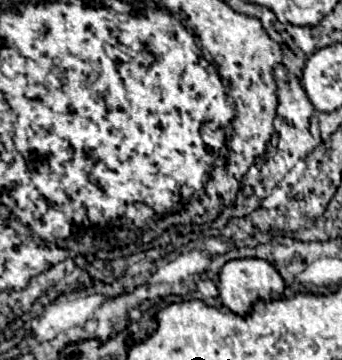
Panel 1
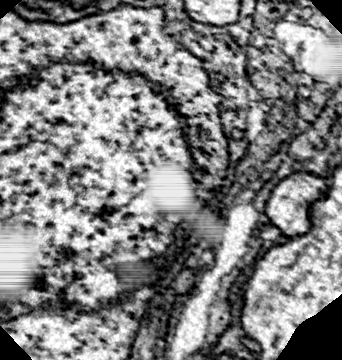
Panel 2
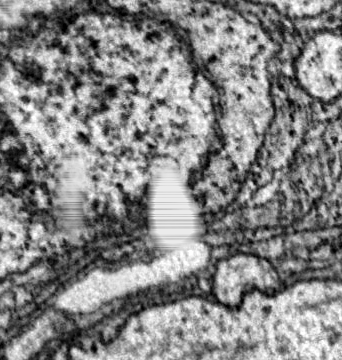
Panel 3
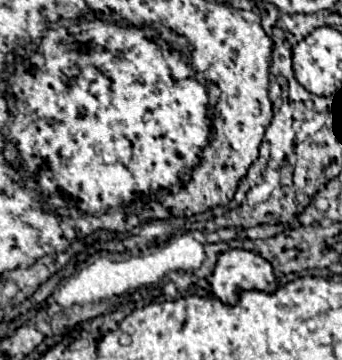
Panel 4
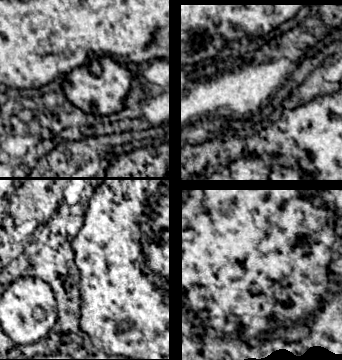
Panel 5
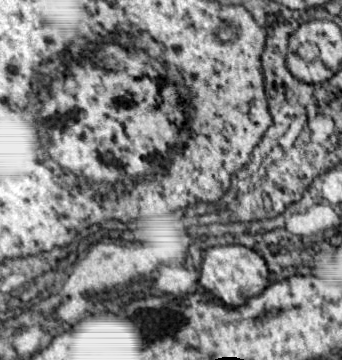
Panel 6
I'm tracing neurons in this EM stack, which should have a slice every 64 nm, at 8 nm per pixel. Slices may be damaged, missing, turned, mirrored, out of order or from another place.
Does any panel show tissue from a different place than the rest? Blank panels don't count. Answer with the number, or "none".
none

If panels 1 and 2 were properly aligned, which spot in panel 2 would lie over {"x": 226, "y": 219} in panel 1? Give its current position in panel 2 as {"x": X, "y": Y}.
{"x": 238, "y": 171}

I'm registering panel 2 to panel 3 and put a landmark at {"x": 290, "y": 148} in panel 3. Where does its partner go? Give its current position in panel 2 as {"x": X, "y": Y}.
{"x": 236, "y": 75}

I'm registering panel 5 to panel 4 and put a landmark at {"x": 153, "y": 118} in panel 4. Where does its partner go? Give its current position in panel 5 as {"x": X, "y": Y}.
{"x": 203, "y": 250}

